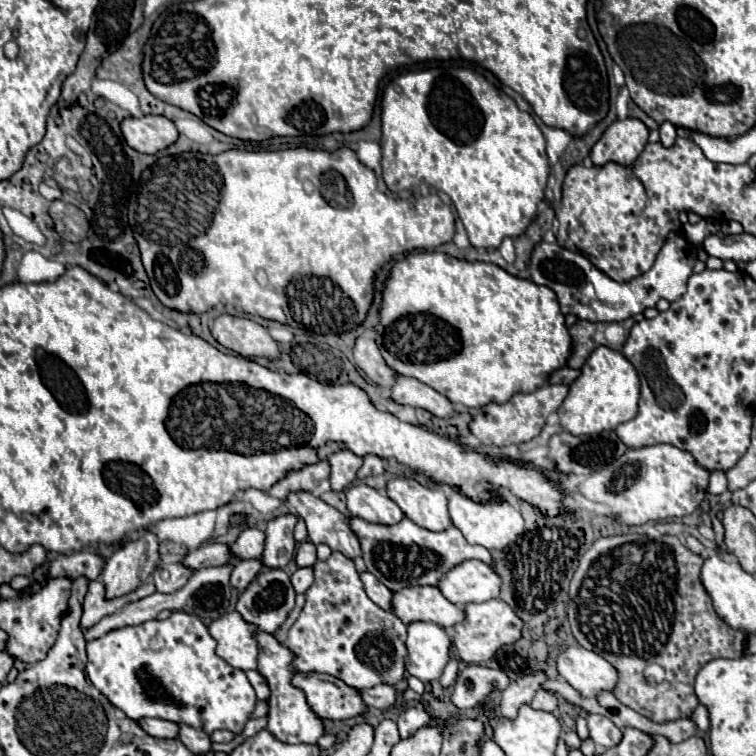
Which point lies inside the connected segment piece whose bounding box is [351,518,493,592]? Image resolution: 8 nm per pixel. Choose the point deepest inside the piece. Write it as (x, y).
(404, 555)

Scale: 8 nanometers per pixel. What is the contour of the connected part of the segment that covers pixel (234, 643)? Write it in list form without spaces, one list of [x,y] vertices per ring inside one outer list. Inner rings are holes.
[[[229,612],[215,620],[211,636],[217,640],[217,654],[233,668],[255,670],[257,668],[257,626],[243,620],[239,612]]]

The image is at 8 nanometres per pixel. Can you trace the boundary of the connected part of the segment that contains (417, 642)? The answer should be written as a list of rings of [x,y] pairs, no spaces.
[[[413,622],[413,624],[409,624],[409,638],[405,644],[409,650],[405,666],[411,676],[419,678],[421,682],[431,682],[431,680],[441,678],[443,668],[447,666],[447,662],[451,658],[449,650],[453,648],[453,642],[451,642],[449,634],[445,632],[445,628],[431,624],[431,622]]]

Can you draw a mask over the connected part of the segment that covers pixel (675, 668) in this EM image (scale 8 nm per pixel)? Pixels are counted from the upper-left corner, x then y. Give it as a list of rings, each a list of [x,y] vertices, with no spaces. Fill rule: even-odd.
[[[623,534],[597,540],[585,556],[581,556],[577,572],[569,584],[569,622],[575,640],[603,656],[619,672],[619,682],[613,690],[615,698],[627,708],[647,716],[653,722],[671,722],[689,718],[697,708],[693,682],[697,672],[713,658],[741,658],[745,652],[745,634],[729,628],[713,610],[709,594],[701,584],[701,556],[685,548],[677,536],[659,536],[651,540],[645,534]],[[649,664],[665,668],[667,678],[659,686],[645,684],[643,670]]]

